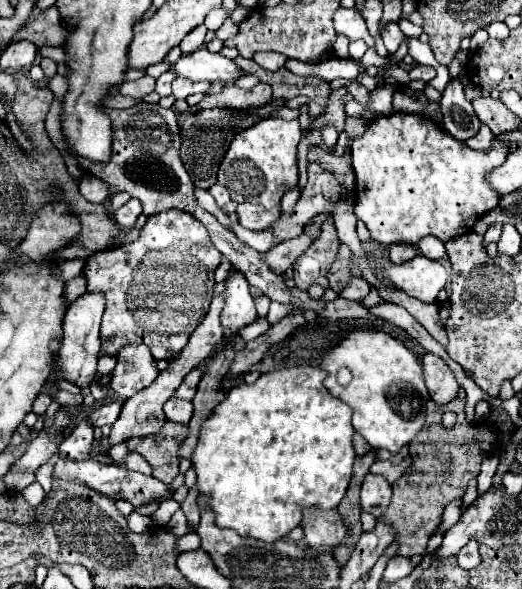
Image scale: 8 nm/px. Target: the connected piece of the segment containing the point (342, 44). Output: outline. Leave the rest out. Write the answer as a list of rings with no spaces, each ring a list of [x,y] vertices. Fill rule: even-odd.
[[[337,34],[336,41],[333,46],[335,56],[345,59],[349,57],[348,46],[350,40],[344,35]]]

